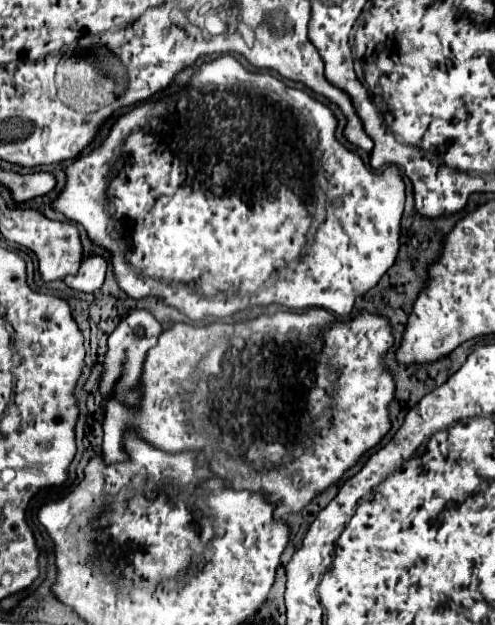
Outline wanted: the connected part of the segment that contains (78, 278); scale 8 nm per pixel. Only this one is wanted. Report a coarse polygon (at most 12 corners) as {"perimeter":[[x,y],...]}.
{"perimeter":[[89,255],[75,275],[65,277],[71,289],[101,289],[107,259]]}

